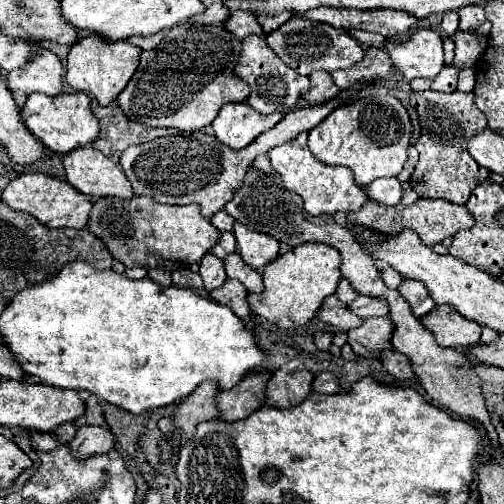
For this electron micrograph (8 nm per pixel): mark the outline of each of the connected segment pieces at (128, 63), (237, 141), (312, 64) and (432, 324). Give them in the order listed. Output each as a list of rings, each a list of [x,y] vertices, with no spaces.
[[[86,35],[84,39],[80,39],[70,47],[66,61],[66,83],[76,91],[94,97],[100,105],[108,105],[122,93],[122,89],[134,75],[138,67],[140,51],[142,51],[140,47],[128,41],[116,41],[106,45],[98,35]]]
[[[228,103],[212,121],[212,129],[220,143],[230,149],[242,149],[252,143],[256,135],[274,127],[280,119],[282,115],[278,111],[260,115],[248,103]]]
[[[292,17],[288,23],[280,25],[276,31],[270,31],[264,35],[268,47],[296,73],[300,75],[312,75],[316,69],[324,69],[328,73],[336,69],[346,69],[354,63],[358,63],[364,57],[364,49],[358,45],[354,37],[350,37],[344,29],[336,29],[332,25],[324,23],[312,23],[312,19]]]
[[[448,305],[434,307],[434,311],[424,315],[420,321],[428,331],[432,331],[440,347],[466,349],[480,341],[480,325],[462,317]]]

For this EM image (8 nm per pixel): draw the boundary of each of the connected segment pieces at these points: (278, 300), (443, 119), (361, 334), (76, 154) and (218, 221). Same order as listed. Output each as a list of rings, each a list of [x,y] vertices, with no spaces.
[[[304,243],[272,259],[272,263],[262,269],[262,279],[264,291],[248,295],[250,311],[284,329],[300,327],[316,315],[324,297],[336,291],[340,281],[340,253],[330,245]]]
[[[412,91],[410,105],[418,111],[420,137],[416,149],[420,153],[418,165],[410,177],[410,187],[424,199],[444,199],[456,205],[466,205],[470,193],[478,183],[490,177],[468,153],[468,141],[486,127],[486,117],[474,103],[472,93],[438,93],[438,91]]]
[[[370,317],[364,319],[364,323],[356,329],[348,331],[348,345],[352,345],[356,355],[362,357],[380,357],[380,349],[392,347],[390,337],[392,337],[394,325],[388,317]]]
[[[92,147],[72,149],[62,157],[62,163],[68,183],[86,195],[120,199],[130,199],[134,195],[124,171]]]
[[[218,211],[210,221],[212,221],[212,225],[214,225],[220,233],[232,231],[232,225],[234,225],[234,219],[232,219],[226,211]]]

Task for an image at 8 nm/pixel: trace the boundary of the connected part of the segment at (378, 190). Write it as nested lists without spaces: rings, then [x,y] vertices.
[[[396,177],[390,179],[376,179],[366,187],[366,193],[370,201],[386,203],[386,205],[396,205],[402,197],[402,185]]]

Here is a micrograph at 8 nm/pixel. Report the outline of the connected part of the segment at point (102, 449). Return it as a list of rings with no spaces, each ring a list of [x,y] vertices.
[[[84,425],[78,429],[72,441],[72,455],[84,459],[90,453],[106,453],[114,449],[114,445],[116,445],[116,437],[106,427]]]

